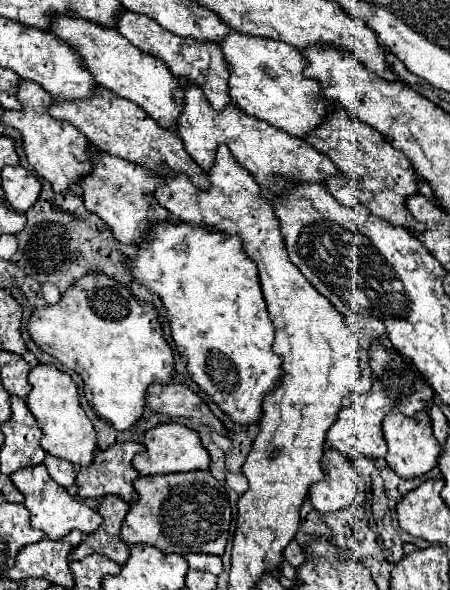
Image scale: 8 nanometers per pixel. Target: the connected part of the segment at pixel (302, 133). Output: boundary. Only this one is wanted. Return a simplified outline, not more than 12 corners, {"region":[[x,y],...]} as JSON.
{"region":[[220,42],[240,110],[306,138],[334,100],[290,44]]}

